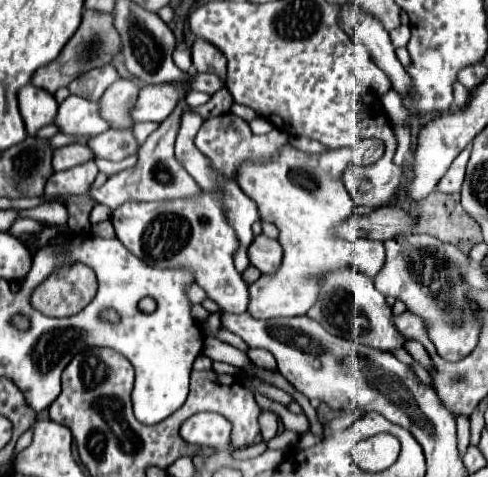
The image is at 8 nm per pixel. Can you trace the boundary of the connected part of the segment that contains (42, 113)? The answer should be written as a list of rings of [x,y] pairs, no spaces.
[[[27,84],[17,92],[17,100],[19,100],[19,112],[27,122],[25,126],[29,136],[35,136],[35,132],[45,124],[53,124],[53,116],[57,114],[57,102],[53,94],[33,84]]]

